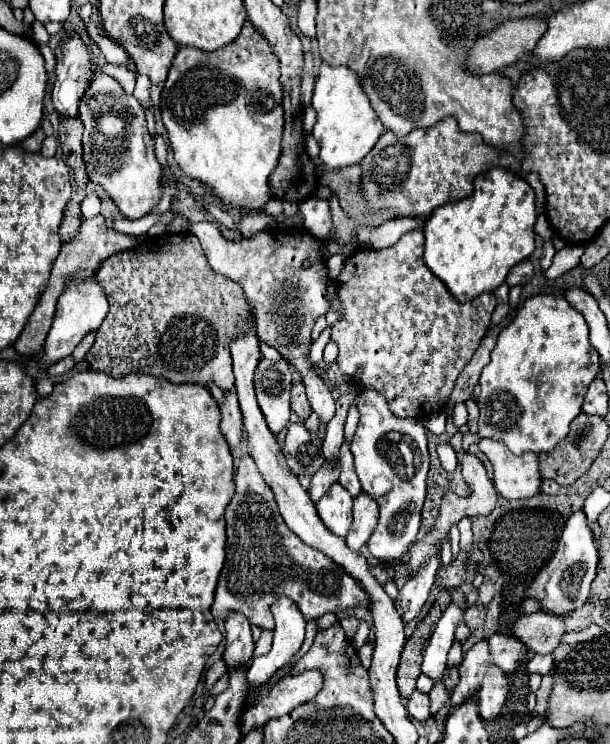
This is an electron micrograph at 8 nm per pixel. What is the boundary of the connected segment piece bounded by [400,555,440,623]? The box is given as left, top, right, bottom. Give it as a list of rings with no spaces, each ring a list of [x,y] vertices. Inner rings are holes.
[[[432,555],[428,559],[428,563],[422,567],[422,571],[418,571],[418,575],[410,577],[408,583],[404,585],[404,589],[400,589],[400,607],[402,607],[404,623],[412,621],[420,613],[424,601],[428,599],[428,593],[434,583],[438,567],[440,567],[440,557]]]

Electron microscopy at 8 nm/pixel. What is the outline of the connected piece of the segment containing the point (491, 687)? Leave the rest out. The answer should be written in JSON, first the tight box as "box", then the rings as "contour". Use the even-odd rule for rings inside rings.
{"box":[452,641,510,719],"contour":[[[480,641],[464,655],[464,663],[460,667],[460,681],[452,691],[452,707],[458,707],[460,703],[464,703],[464,699],[468,699],[470,695],[476,695],[478,707],[480,707],[480,717],[494,719],[500,713],[500,709],[508,697],[508,691],[510,691],[510,681],[508,681],[506,673],[498,665],[492,663],[488,645],[482,645],[482,641]]]}

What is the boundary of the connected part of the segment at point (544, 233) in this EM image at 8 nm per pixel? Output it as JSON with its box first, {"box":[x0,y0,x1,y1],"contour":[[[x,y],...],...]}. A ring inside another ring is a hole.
{"box":[534,213,554,241],"contour":[[[542,213],[542,215],[538,215],[538,219],[536,219],[536,225],[534,225],[534,231],[544,239],[544,241],[550,241],[554,235],[554,229],[550,227],[550,223],[548,223],[548,219],[546,219],[546,215]]]}

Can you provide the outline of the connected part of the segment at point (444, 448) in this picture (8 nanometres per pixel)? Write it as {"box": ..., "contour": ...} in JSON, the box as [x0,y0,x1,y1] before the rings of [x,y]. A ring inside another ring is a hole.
{"box":[436,443,456,471],"contour":[[[440,443],[436,447],[436,453],[438,453],[438,459],[440,459],[440,465],[444,467],[444,471],[454,471],[456,469],[456,451],[452,449],[450,443]]]}

